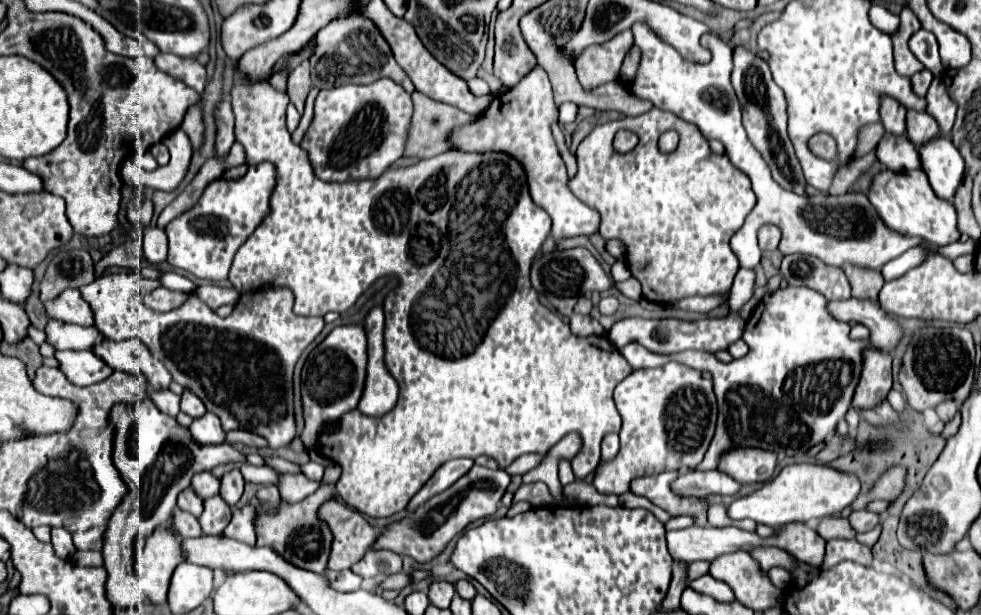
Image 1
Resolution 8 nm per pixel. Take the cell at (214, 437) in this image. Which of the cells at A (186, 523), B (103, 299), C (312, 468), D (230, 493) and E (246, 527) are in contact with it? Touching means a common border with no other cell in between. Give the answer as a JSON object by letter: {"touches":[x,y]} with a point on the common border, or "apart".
{"A":"apart","B":{"touches":[219,420]},"C":"apart","D":"apart","E":"apart"}

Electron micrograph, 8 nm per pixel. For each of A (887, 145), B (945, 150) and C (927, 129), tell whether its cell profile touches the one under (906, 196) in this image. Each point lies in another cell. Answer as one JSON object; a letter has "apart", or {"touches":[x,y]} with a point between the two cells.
{"A":{"touches":[902,171]},"B":{"touches":[933,189]},"C":"apart"}

